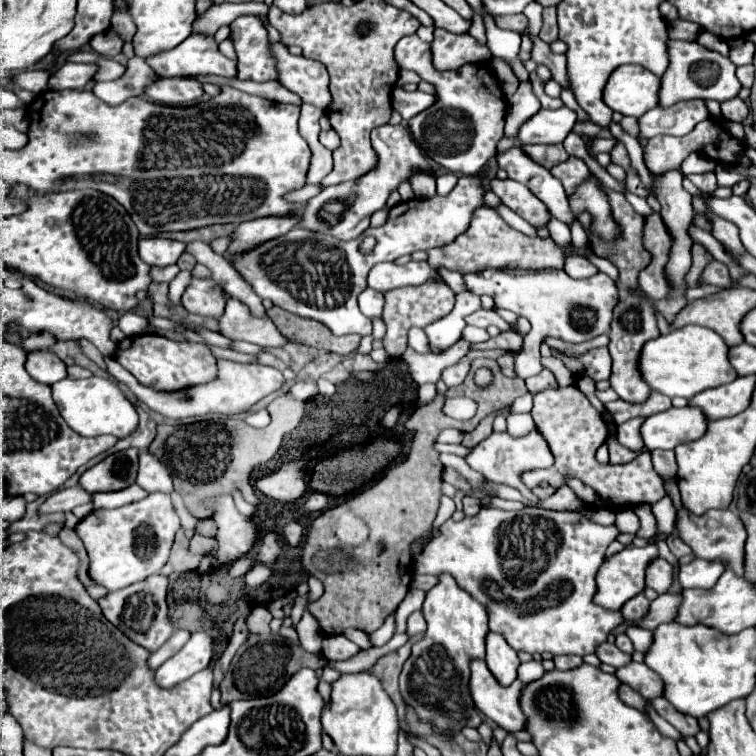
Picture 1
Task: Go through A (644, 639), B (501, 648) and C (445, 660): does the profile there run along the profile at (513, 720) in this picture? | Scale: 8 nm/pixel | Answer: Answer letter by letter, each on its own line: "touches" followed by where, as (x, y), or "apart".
A: apart
B: touches (495, 677)
C: touches (469, 688)

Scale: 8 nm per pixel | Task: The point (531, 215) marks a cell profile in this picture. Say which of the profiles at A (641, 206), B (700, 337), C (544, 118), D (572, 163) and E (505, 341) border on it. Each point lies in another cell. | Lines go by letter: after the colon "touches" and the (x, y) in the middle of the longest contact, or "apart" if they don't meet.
A: apart
B: apart
C: apart
D: apart
E: apart

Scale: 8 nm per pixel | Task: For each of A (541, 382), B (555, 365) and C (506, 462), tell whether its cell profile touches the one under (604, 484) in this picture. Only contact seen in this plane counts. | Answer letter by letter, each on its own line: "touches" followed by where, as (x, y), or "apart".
A: touches (545, 389)
B: touches (566, 386)
C: touches (538, 468)

